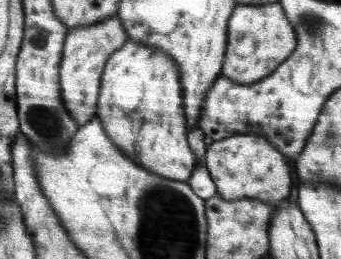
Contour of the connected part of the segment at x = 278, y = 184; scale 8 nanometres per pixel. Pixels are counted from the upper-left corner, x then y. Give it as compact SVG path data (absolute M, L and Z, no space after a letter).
M247 133L229 136L220 141L208 141L205 164L217 187L217 195L225 200L255 199L265 203L280 203L287 198L293 176L285 154L265 135Z

